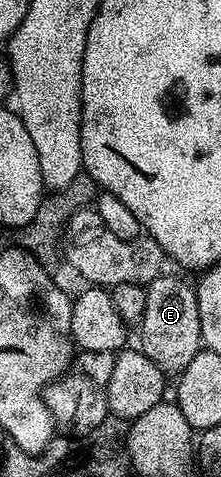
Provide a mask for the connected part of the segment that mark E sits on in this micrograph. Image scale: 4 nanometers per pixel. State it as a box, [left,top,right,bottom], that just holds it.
[139,277,203,375]

